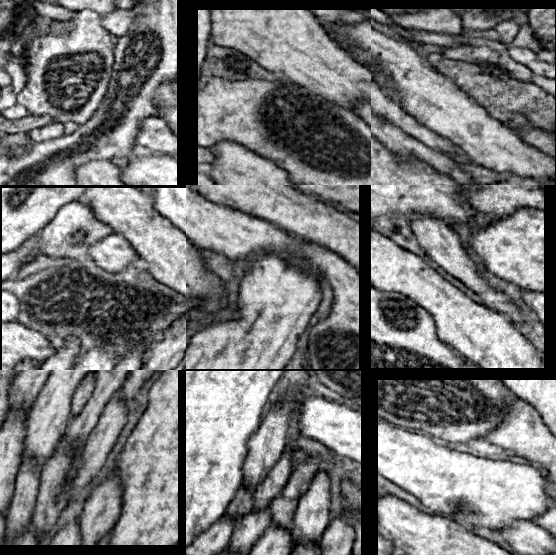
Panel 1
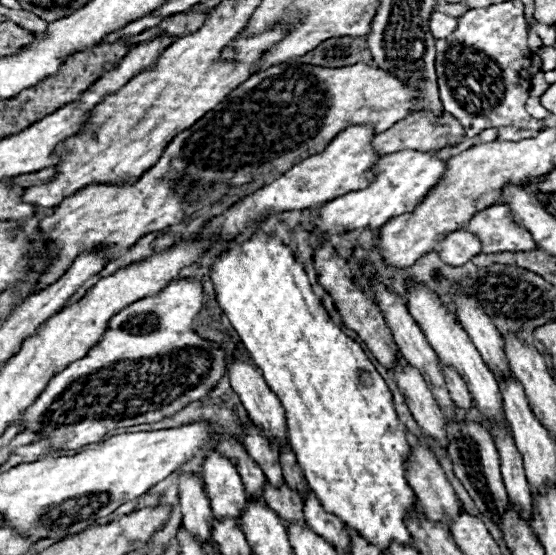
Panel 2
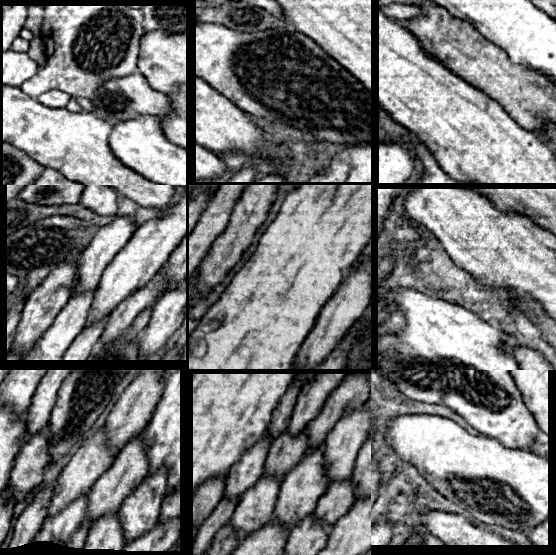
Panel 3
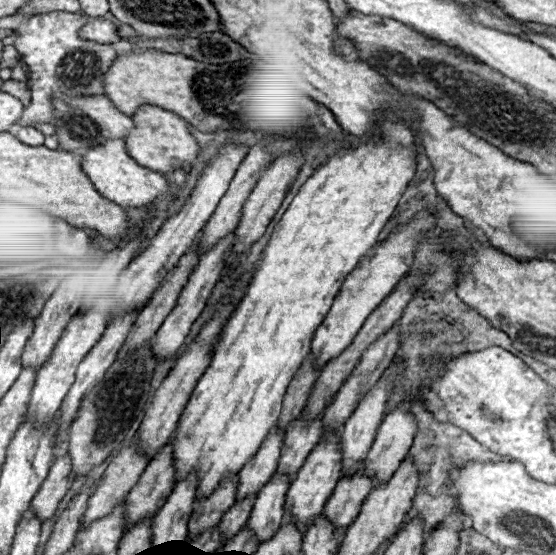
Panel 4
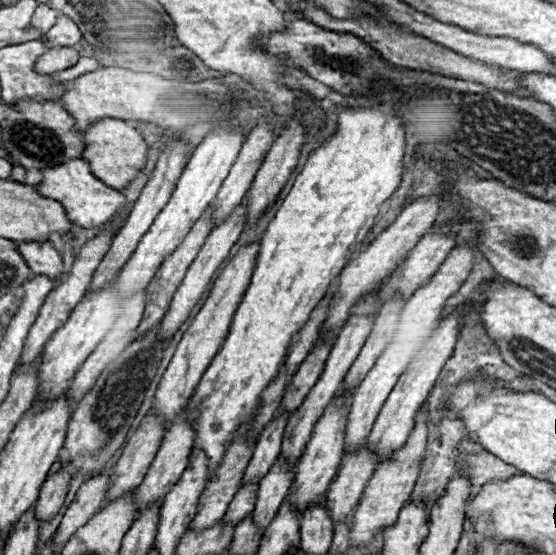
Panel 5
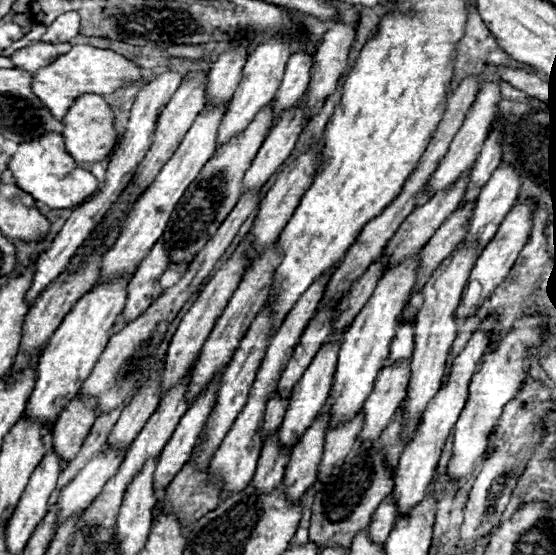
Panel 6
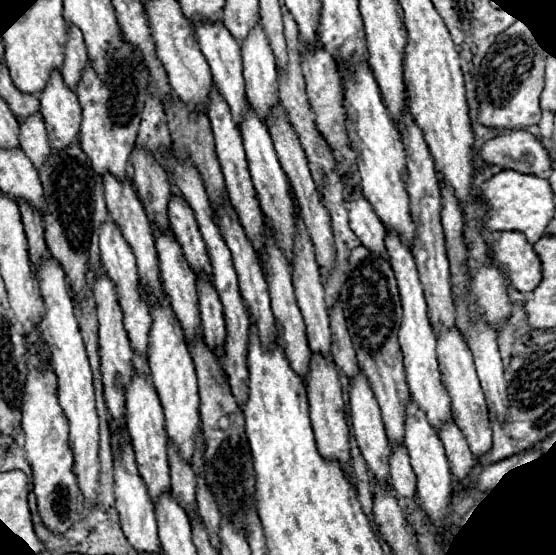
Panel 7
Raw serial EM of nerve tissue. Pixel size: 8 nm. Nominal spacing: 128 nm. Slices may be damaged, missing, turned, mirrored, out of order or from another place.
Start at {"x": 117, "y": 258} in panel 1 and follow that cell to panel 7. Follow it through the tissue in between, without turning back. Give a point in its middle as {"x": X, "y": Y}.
{"x": 517, "y": 149}

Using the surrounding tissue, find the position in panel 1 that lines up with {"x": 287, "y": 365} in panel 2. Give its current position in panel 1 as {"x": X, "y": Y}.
{"x": 255, "y": 363}

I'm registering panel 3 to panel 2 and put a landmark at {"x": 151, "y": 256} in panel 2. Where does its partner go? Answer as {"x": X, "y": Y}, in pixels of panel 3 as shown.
{"x": 418, "y": 241}

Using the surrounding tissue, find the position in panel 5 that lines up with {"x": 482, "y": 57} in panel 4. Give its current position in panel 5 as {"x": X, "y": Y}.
{"x": 455, "y": 65}

